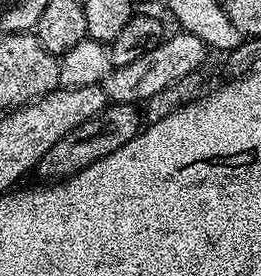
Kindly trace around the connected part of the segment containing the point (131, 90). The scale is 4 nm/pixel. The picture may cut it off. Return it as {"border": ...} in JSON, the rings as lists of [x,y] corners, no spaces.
{"border":[[[176,31],[176,34],[169,36],[160,42],[157,49],[151,49],[142,59],[134,59],[134,63],[115,66],[102,82],[102,88],[109,102],[117,105],[135,105],[150,99],[150,95],[156,95],[165,90],[172,83],[178,83],[183,76],[197,72],[199,66],[210,56],[208,46],[198,39],[198,35],[190,35],[183,31]]]}

